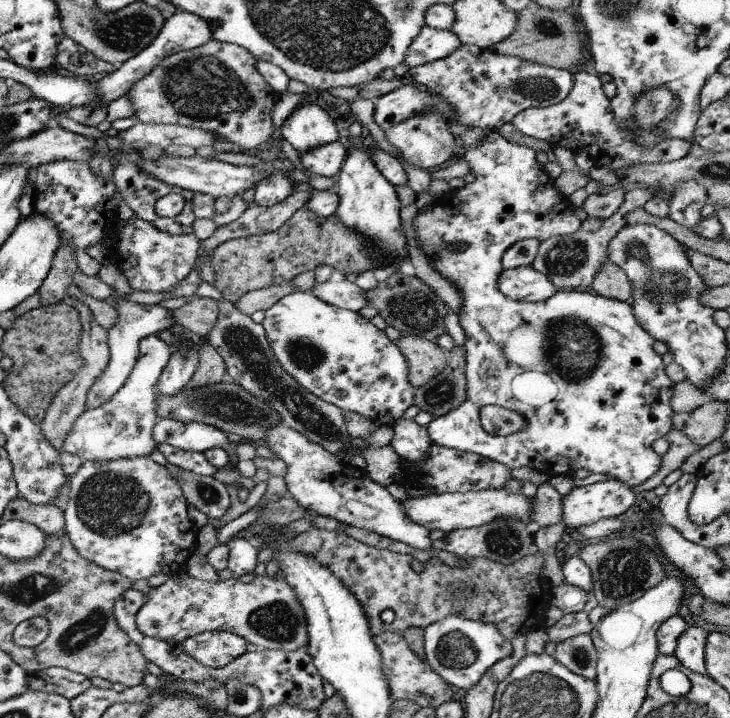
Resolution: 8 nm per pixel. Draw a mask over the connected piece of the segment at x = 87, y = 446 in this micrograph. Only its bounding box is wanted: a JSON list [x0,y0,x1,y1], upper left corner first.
[60,335,171,463]

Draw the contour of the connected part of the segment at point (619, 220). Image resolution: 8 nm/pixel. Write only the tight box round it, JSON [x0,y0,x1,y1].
[531,188,652,289]

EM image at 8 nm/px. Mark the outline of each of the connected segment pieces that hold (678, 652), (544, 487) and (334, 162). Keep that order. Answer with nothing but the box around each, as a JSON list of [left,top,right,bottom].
[[673,620,709,676],[529,482,561,527],[298,140,345,178]]

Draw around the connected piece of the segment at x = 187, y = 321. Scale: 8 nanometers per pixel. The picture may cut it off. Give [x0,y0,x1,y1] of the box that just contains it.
[171,296,217,339]

